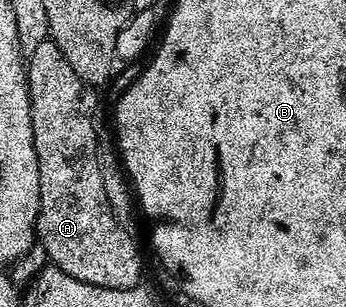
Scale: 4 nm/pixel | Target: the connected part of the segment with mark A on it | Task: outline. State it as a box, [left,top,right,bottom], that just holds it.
[26,40,142,290]

